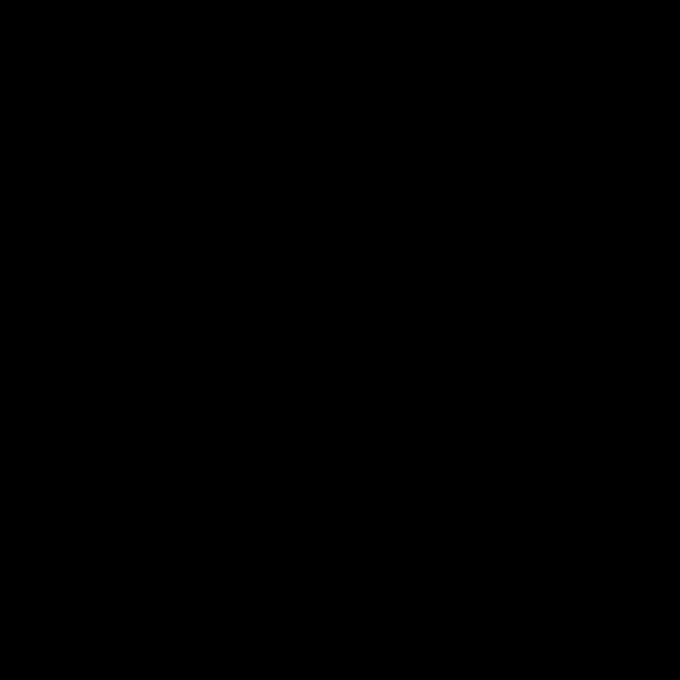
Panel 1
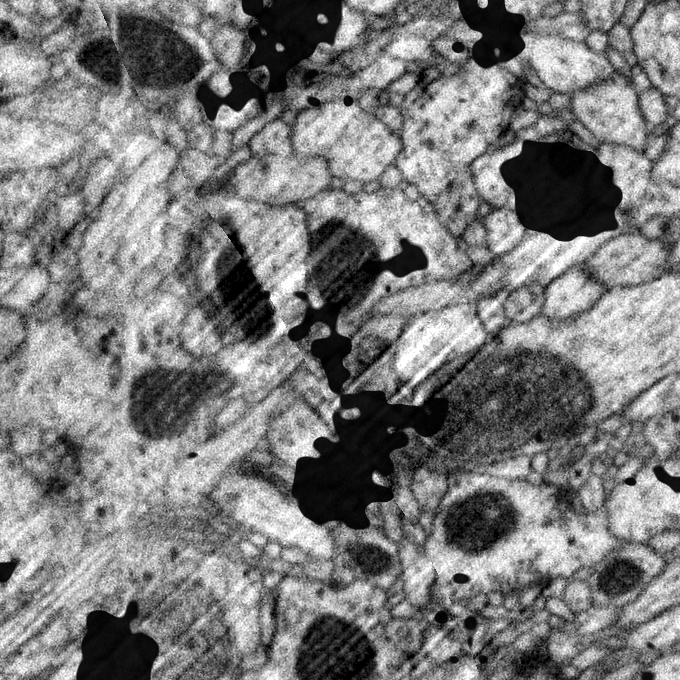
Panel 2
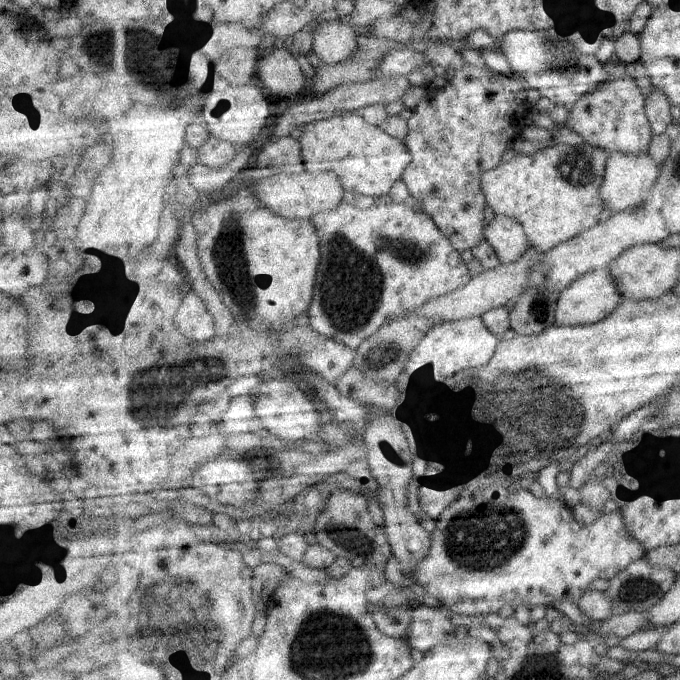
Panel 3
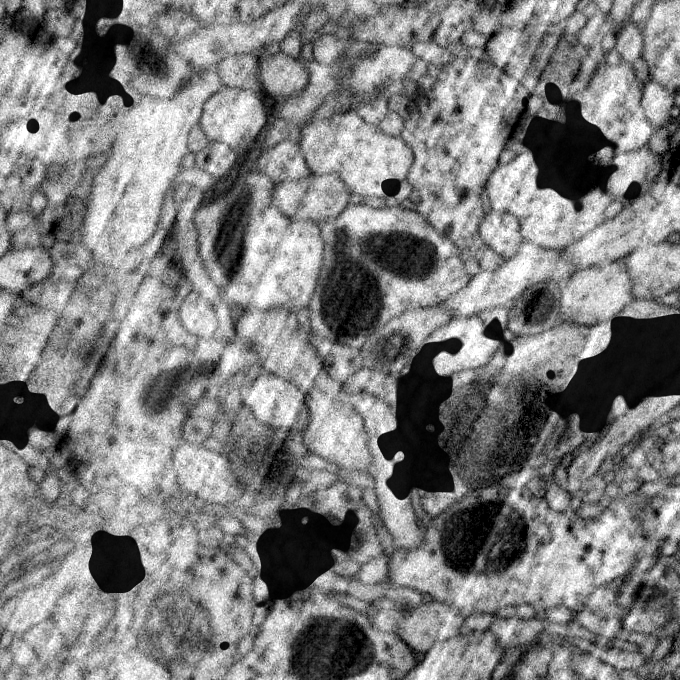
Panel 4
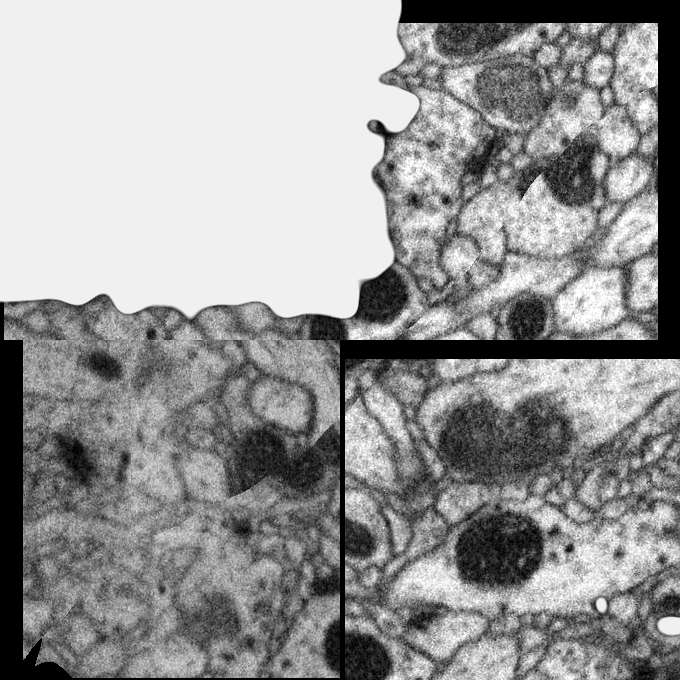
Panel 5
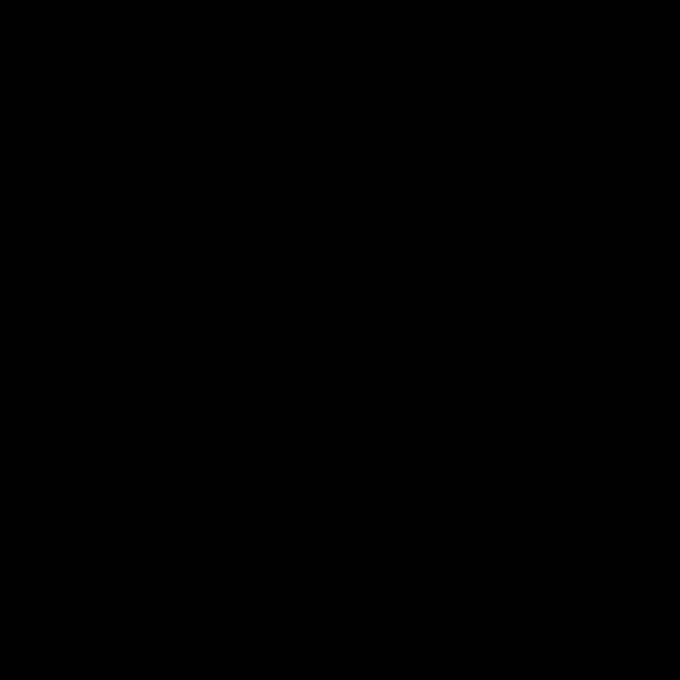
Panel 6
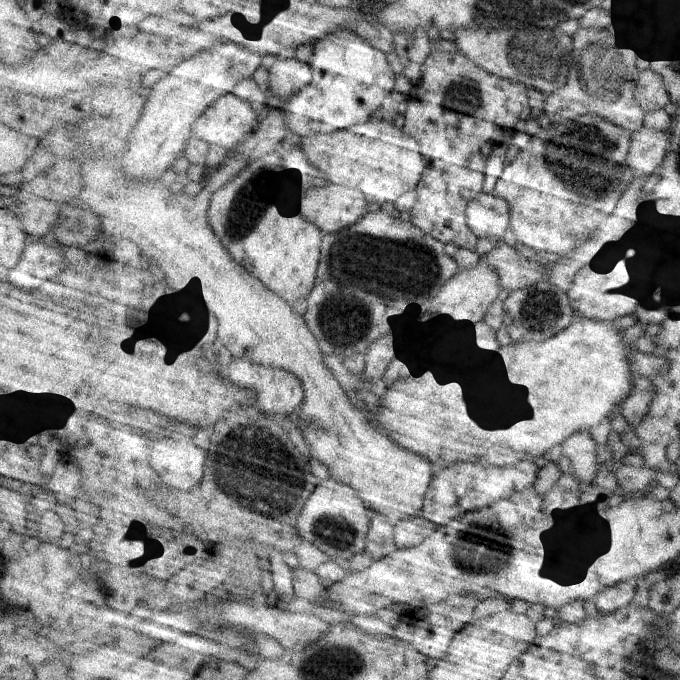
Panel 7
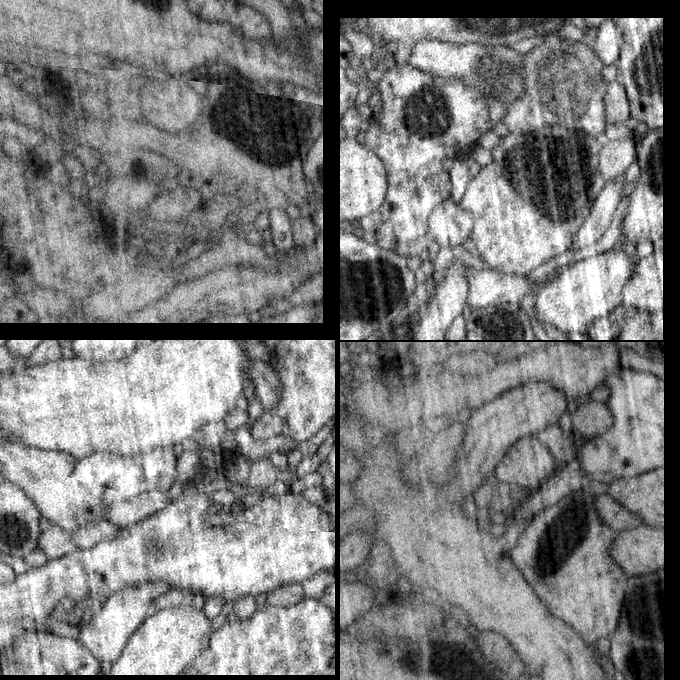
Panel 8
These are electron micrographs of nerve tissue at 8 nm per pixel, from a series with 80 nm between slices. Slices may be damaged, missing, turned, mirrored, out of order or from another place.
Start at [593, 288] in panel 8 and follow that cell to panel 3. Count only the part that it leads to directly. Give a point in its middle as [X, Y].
[591, 299]

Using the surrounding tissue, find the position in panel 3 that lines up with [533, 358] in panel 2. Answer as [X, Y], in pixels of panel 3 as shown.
[539, 370]

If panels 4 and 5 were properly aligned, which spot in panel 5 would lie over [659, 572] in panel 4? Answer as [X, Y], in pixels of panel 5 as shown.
[676, 580]

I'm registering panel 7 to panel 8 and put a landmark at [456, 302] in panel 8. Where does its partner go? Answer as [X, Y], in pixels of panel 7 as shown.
[492, 287]

